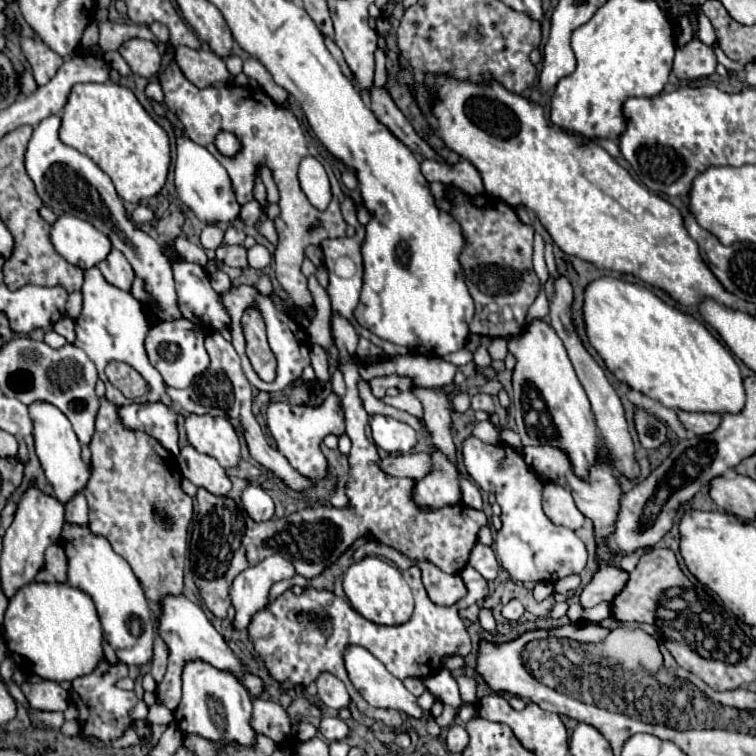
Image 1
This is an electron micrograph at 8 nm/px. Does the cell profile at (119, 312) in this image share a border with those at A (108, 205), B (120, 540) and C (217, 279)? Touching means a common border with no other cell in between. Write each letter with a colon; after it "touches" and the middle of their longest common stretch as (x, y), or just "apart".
A: touches (145, 315)
B: touches (110, 401)
C: apart

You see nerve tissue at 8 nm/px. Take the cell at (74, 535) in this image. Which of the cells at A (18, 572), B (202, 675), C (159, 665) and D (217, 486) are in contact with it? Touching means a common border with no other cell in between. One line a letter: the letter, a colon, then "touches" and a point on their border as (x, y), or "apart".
A: touches (60, 532)
B: apart
C: touches (153, 648)
D: apart

